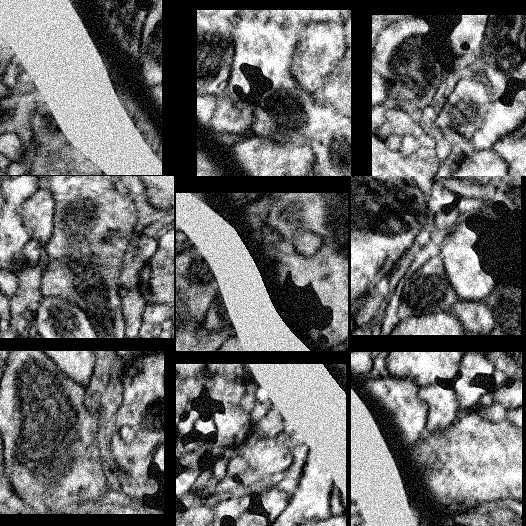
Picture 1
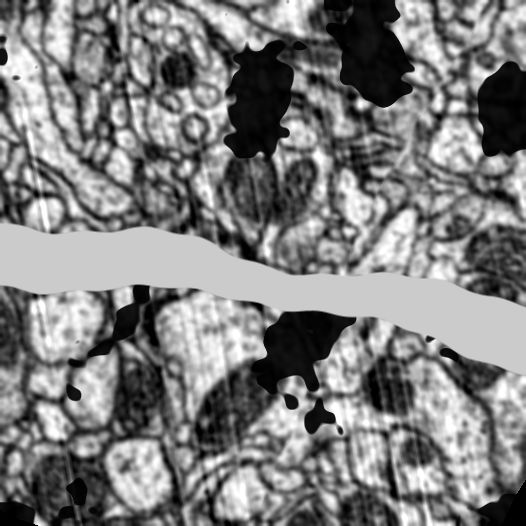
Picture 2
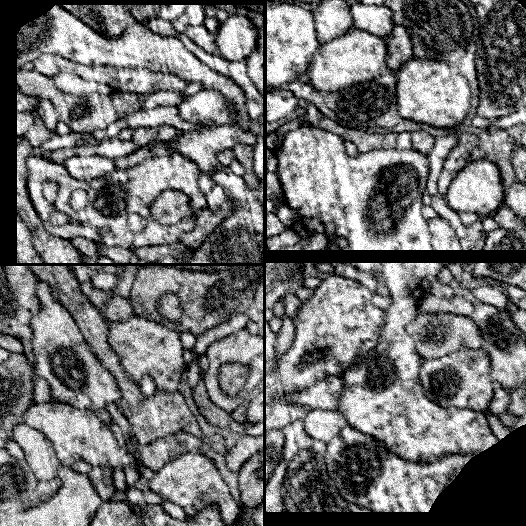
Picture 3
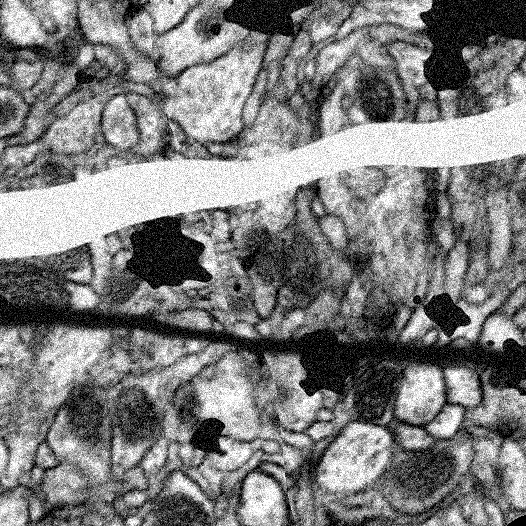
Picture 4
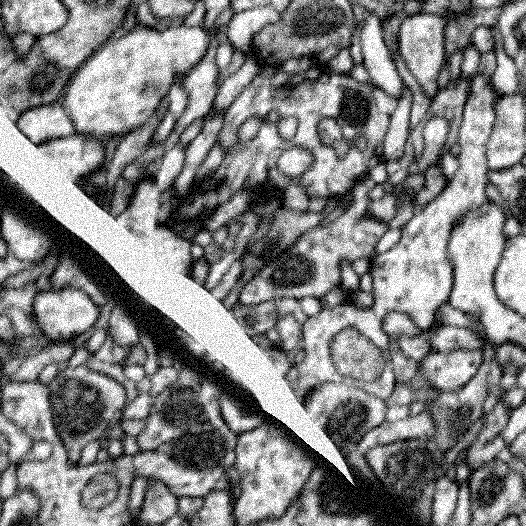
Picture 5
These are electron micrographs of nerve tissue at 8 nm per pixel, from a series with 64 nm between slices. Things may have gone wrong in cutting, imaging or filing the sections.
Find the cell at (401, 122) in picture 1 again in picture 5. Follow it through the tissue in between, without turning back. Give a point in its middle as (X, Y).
(123, 326)

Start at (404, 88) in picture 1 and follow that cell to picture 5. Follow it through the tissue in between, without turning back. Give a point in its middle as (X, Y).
(159, 506)

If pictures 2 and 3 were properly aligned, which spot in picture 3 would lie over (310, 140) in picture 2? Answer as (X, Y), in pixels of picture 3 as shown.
(175, 319)

